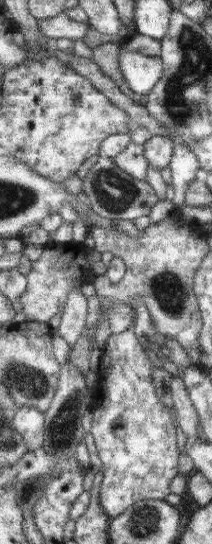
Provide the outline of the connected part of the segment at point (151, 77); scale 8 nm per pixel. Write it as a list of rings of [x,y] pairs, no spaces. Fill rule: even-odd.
[[[123,46],[119,59],[129,87],[142,95],[149,95],[166,72],[162,55],[147,55]]]

